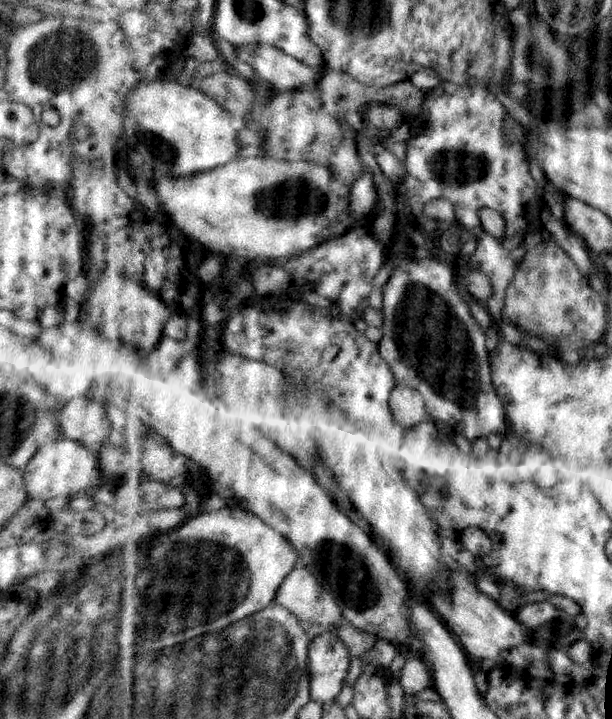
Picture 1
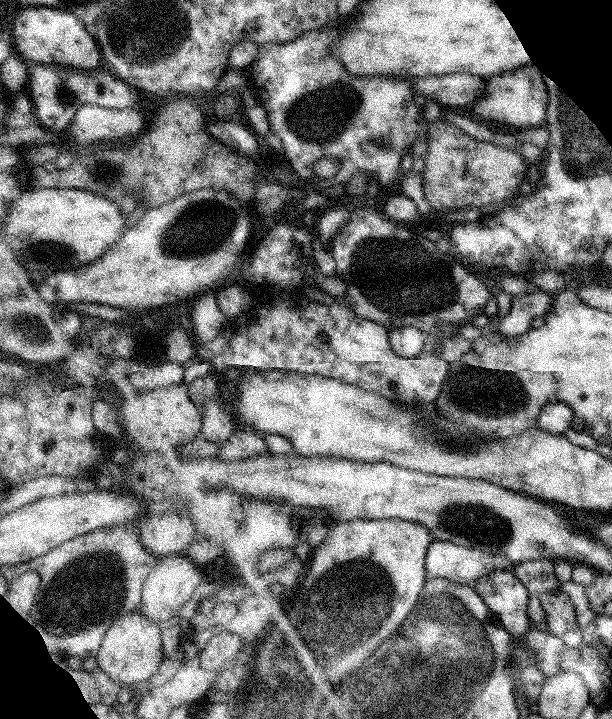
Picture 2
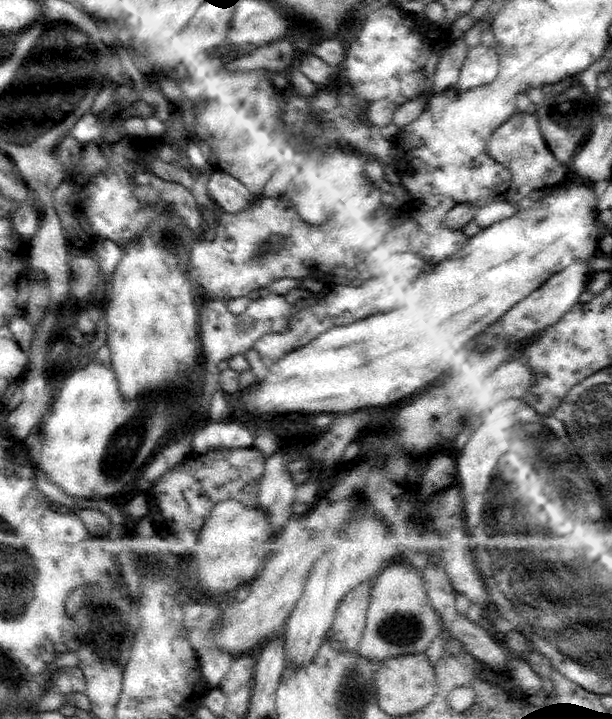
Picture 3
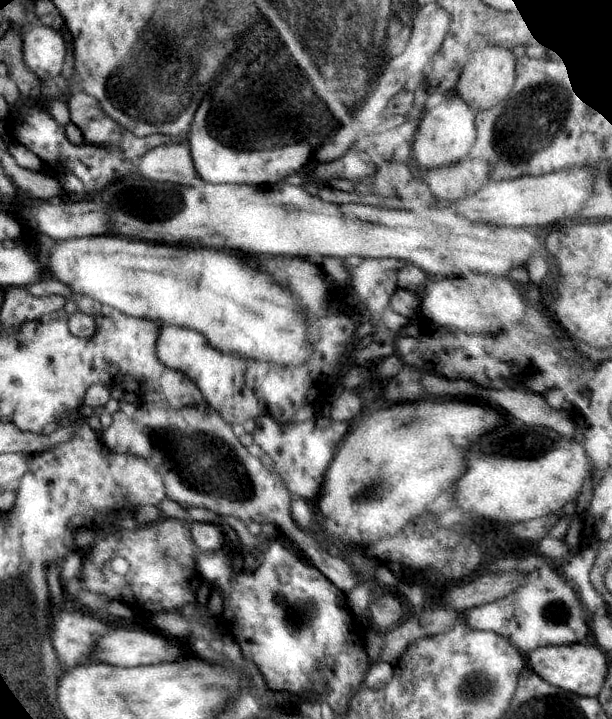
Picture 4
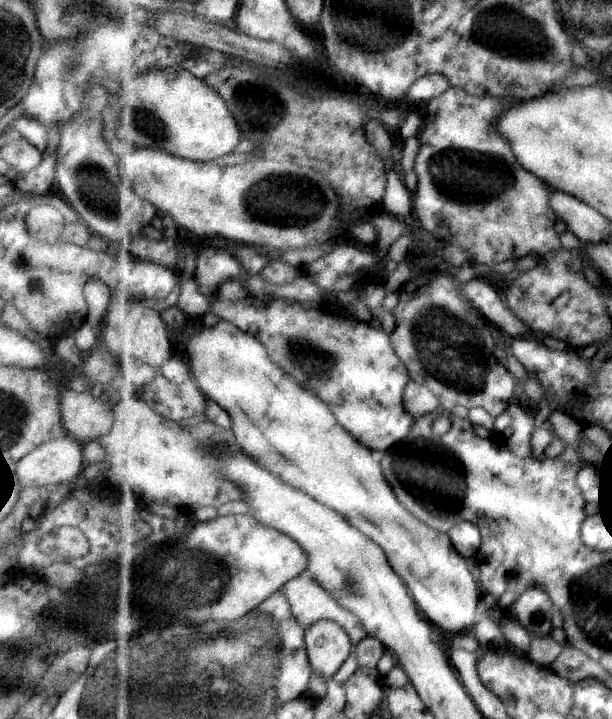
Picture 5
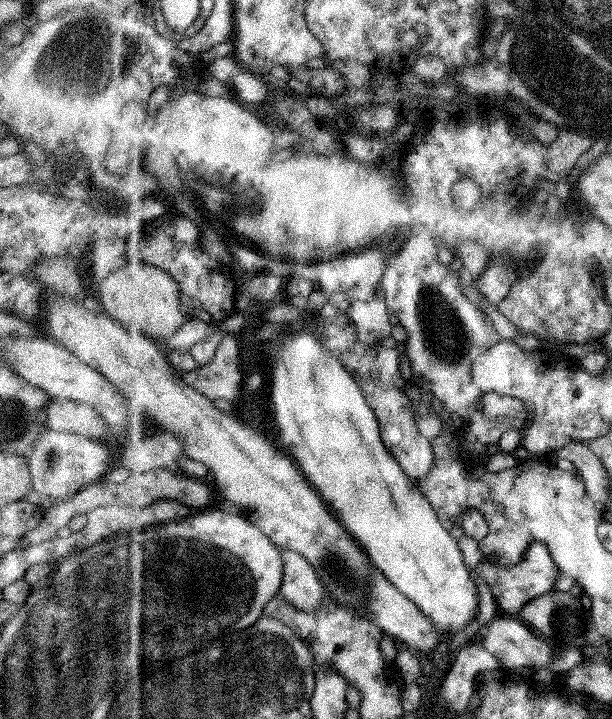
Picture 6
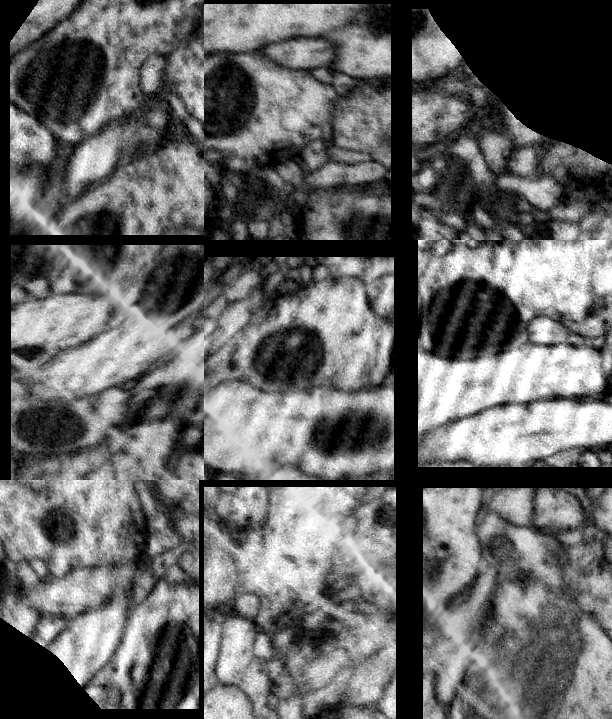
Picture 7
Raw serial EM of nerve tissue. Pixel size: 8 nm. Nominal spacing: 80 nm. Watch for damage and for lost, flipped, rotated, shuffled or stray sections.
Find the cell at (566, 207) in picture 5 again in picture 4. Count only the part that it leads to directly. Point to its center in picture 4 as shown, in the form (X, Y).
(120, 649)

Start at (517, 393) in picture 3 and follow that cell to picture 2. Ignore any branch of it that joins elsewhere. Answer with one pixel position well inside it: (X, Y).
(459, 562)

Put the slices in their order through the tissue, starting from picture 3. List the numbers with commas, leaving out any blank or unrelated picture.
3, 6, 4, 1, 2, 5, 7

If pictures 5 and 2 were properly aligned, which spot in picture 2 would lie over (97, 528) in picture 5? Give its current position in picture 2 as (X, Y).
(243, 619)

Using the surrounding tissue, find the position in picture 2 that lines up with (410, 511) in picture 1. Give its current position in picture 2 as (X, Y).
(487, 431)

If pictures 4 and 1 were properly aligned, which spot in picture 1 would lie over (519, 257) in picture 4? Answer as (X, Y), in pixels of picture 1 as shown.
(62, 319)

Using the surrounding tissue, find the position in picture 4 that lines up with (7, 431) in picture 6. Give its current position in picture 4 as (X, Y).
(512, 125)

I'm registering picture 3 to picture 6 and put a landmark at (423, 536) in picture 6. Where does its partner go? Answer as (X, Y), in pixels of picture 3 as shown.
(481, 259)

